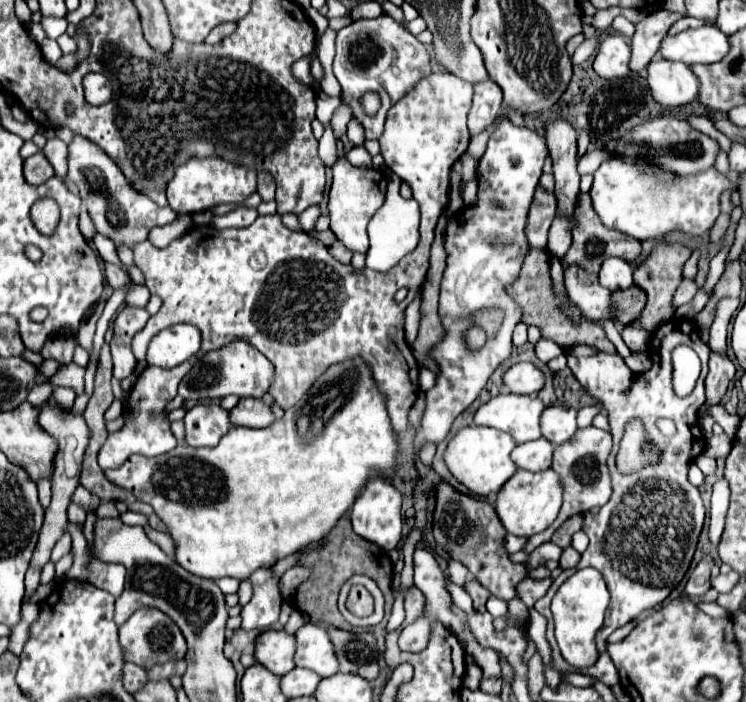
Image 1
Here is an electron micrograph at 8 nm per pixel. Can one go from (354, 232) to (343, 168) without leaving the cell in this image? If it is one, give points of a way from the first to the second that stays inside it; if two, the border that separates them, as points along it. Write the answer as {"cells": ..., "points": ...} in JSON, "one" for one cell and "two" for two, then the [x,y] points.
{"cells":"one","points":[[350,201]]}

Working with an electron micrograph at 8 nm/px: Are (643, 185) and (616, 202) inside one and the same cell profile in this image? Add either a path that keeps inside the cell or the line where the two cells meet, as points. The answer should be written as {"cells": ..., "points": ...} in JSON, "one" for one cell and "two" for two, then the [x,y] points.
{"cells":"one","points":[[629,192]]}

